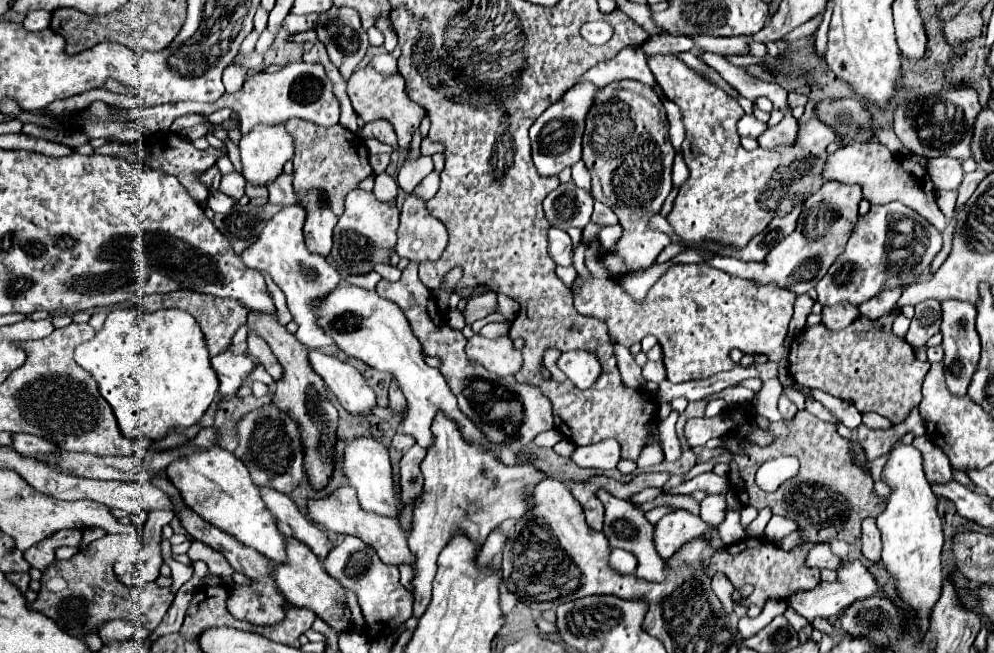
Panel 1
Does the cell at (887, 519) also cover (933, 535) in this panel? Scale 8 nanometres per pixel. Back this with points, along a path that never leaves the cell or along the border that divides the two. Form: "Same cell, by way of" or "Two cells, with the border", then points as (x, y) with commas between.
Same cell, by way of (912, 520)

